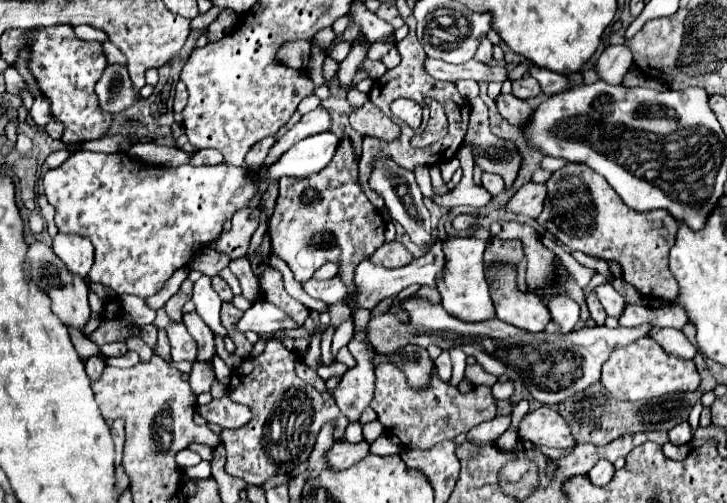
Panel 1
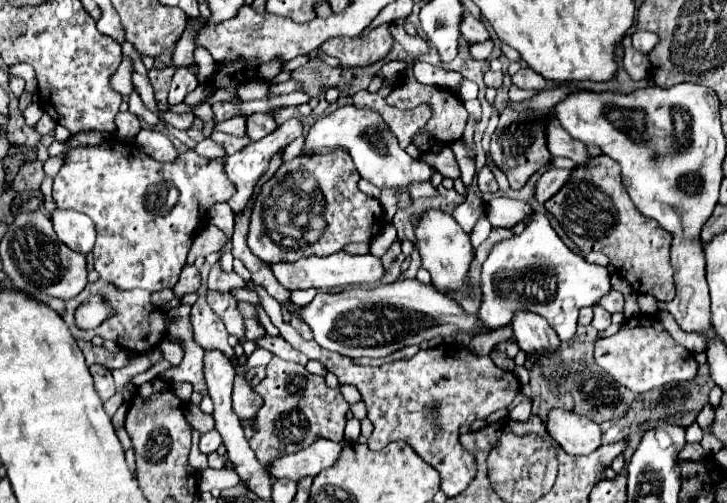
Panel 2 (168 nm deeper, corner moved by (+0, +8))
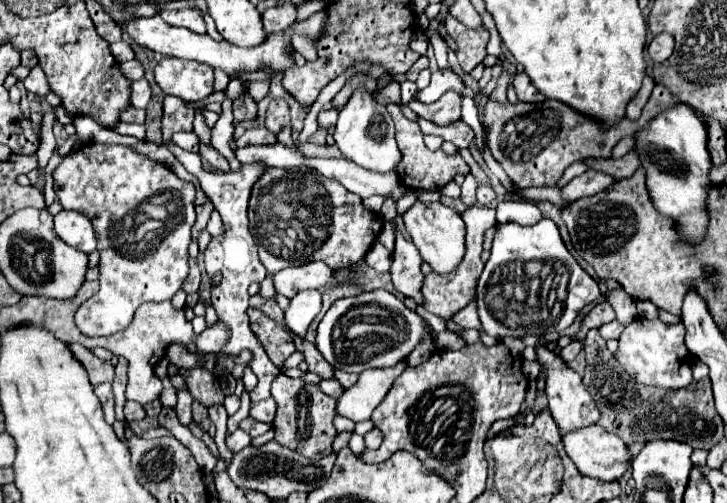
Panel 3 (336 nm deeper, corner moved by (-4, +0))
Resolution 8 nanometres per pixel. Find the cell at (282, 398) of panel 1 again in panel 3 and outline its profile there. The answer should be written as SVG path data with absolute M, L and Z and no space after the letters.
M279 374L273 380L271 396L277 402L277 414L273 420L273 440L277 440L285 448L293 448L307 458L317 454L329 454L333 450L333 440L337 430L333 426L333 418L337 416L337 400L323 394L317 384L307 384L301 378L289 378L287 374Z

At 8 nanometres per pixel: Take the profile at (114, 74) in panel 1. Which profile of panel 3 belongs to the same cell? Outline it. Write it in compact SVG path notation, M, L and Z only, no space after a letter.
M137 80L131 84L131 106L135 108L147 108L151 100L151 88L147 80Z

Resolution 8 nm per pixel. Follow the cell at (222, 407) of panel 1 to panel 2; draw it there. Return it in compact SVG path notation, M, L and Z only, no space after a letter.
M235 378L233 388L233 410L239 416L239 420L255 418L257 410L261 408L263 398L253 392L253 388L245 382L245 378Z

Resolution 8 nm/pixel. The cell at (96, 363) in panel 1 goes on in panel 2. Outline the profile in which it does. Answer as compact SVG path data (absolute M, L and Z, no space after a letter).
M93 364L93 366L89 368L89 372L91 372L93 380L95 380L95 390L97 390L99 398L101 398L103 402L109 400L109 398L115 394L115 382L113 382L111 372L109 372L107 368L101 368L99 364Z

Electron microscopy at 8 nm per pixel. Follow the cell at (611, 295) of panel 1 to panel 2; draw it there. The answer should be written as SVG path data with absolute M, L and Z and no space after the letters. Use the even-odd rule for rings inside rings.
M533 214L521 234L497 242L481 268L481 306L477 312L481 328L509 326L521 310L543 316L561 340L569 340L577 329L579 310L593 306L611 290L609 270L589 264L571 252L555 234L545 214ZM559 286L559 294L557 294Z

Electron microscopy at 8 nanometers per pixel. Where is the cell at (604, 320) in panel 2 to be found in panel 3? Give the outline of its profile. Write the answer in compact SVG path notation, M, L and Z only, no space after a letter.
M613 320L613 322L603 324L603 326L599 328L599 332L601 332L601 336L603 336L605 340L609 340L609 338L619 338L621 332L623 332L623 326L621 326L617 320Z

